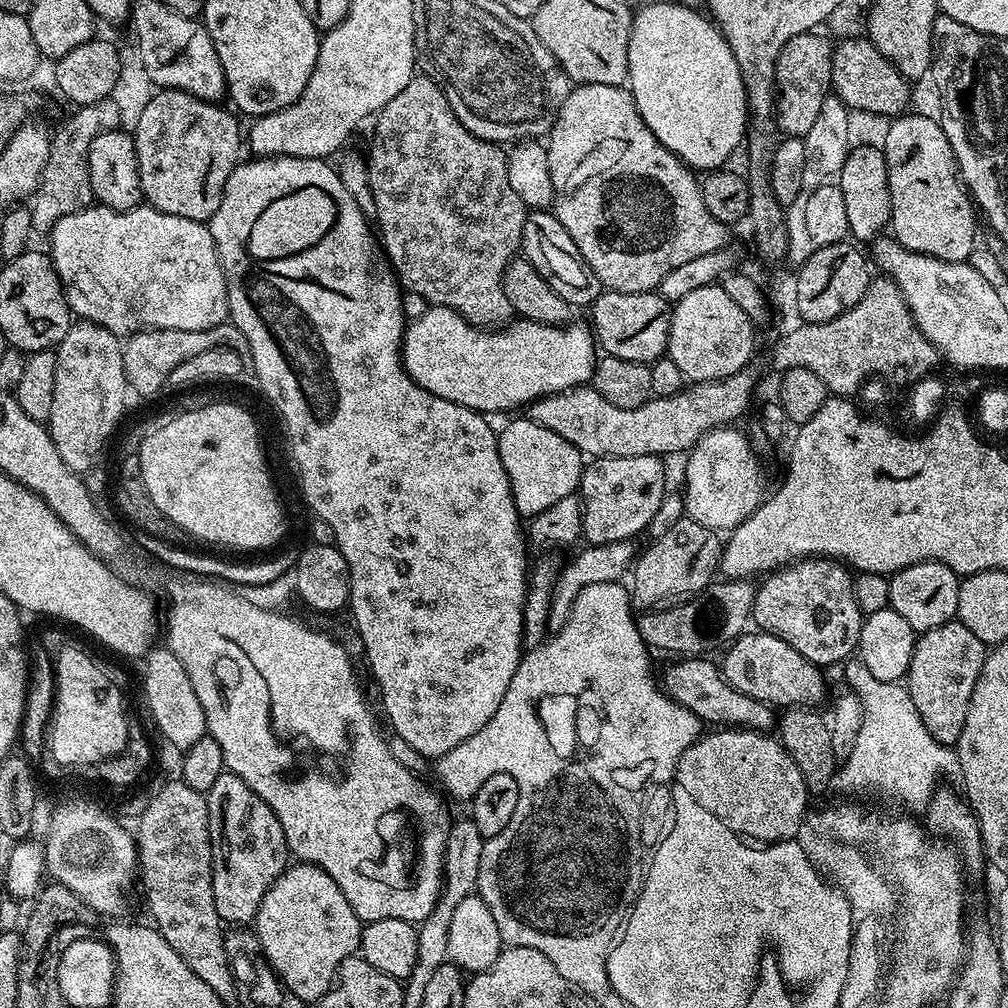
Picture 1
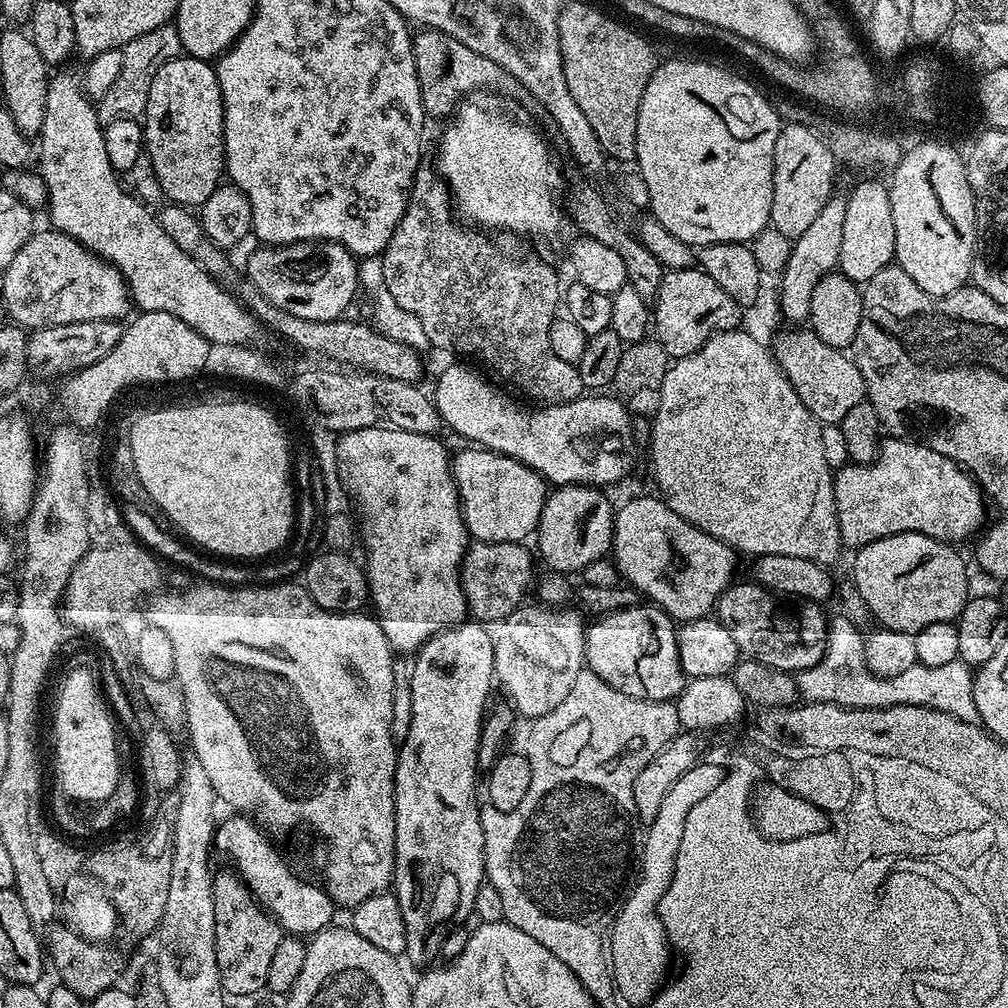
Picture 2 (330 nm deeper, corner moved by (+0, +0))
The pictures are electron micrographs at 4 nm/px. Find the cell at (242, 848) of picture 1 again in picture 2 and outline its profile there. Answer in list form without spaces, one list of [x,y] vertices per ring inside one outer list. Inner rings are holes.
[[[217,871],[212,882],[221,986],[229,997],[252,996],[255,992],[263,993],[268,987],[270,961],[274,959],[274,950],[278,950],[280,945],[282,929],[267,908],[260,905],[260,901],[253,896],[239,875],[235,871],[227,871]]]

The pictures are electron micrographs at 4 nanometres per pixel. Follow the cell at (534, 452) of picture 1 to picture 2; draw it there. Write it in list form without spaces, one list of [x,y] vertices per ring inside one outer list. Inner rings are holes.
[[[468,446],[465,449],[465,452],[460,452],[457,456],[455,453],[451,461],[452,477],[460,495],[460,513],[464,515],[464,524],[468,528],[469,537],[482,544],[490,542],[519,544],[527,541],[527,536],[529,539],[540,525],[542,506],[550,491],[544,477],[539,476],[532,468],[527,468],[522,462],[503,456],[501,452],[489,452],[488,449],[479,446]]]

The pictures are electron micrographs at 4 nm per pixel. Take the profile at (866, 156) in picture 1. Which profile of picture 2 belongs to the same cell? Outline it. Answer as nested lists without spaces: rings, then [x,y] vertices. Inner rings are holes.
[[[864,178],[861,184],[856,184],[852,188],[852,192],[847,193],[848,201],[846,202],[846,223],[842,229],[842,254],[840,255],[840,262],[838,265],[838,270],[846,278],[850,278],[854,281],[857,286],[863,286],[868,283],[870,278],[874,278],[874,274],[878,274],[878,270],[885,268],[887,264],[893,263],[896,254],[896,243],[894,242],[894,210],[890,206],[890,194],[888,193],[888,184],[882,182],[879,184],[879,179],[876,178]]]

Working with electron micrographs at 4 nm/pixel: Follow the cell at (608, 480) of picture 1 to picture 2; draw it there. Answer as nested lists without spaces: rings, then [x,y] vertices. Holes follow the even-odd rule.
[[[562,484],[549,491],[548,498],[542,506],[540,525],[536,527],[534,541],[535,551],[549,564],[553,573],[576,574],[583,573],[586,566],[595,560],[603,560],[612,551],[612,521],[614,519],[614,504],[608,501],[607,491],[593,488],[590,484]]]

